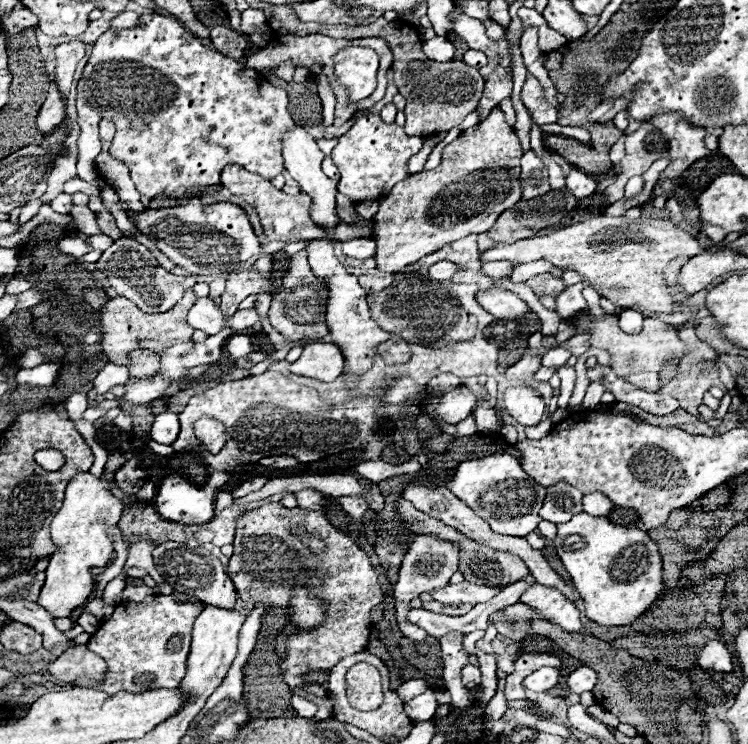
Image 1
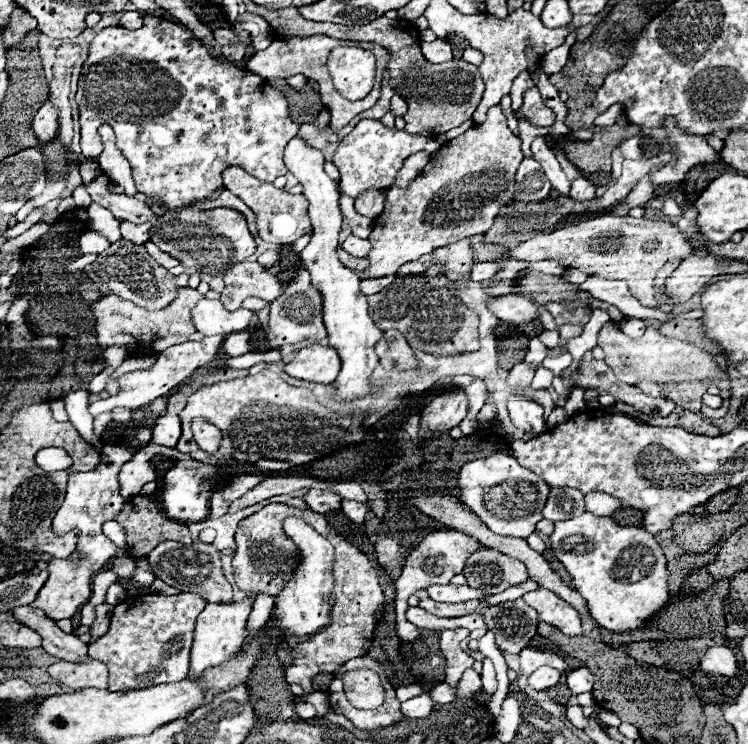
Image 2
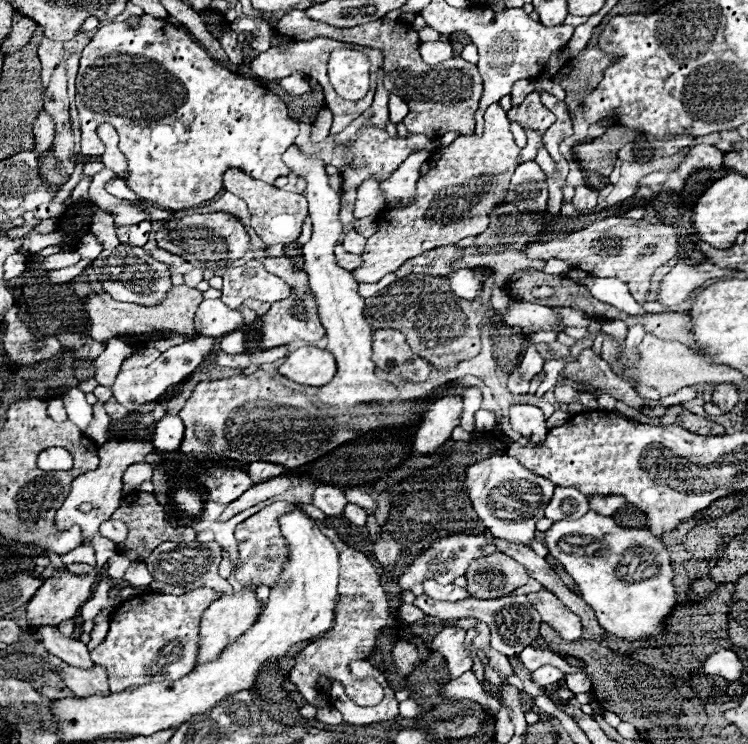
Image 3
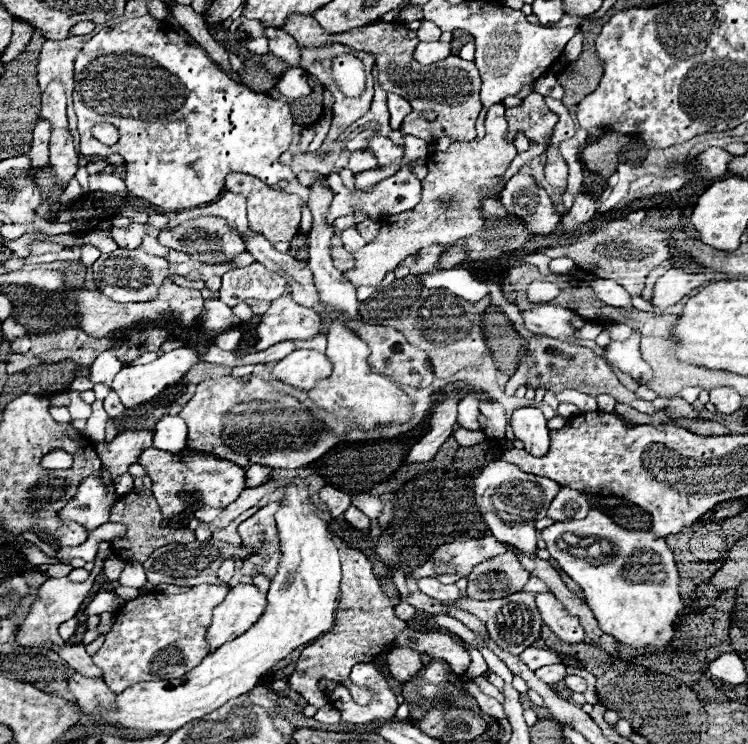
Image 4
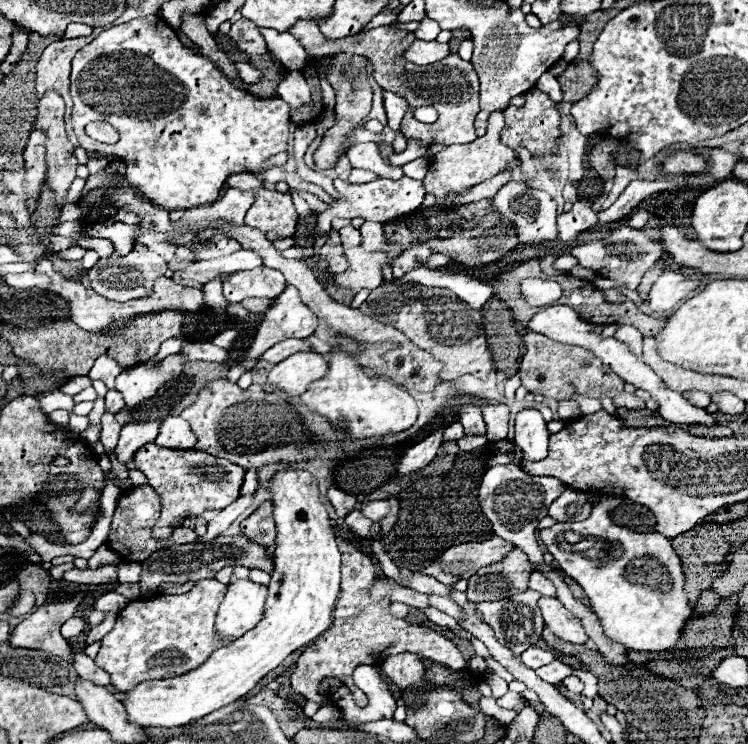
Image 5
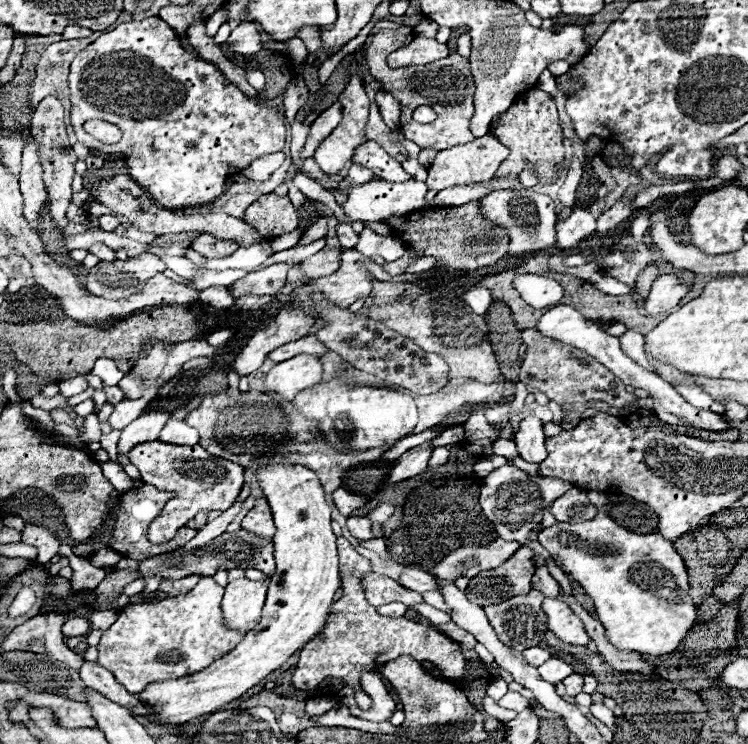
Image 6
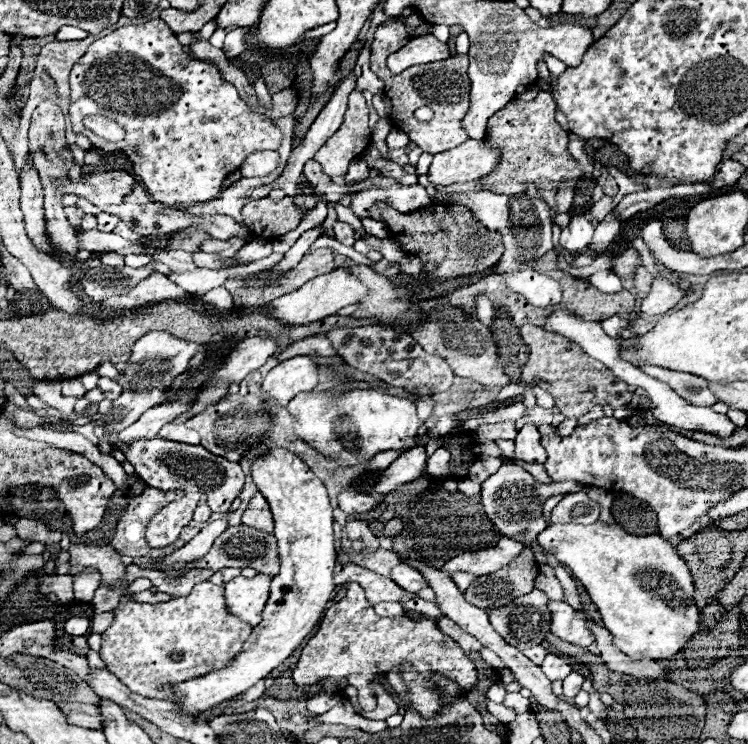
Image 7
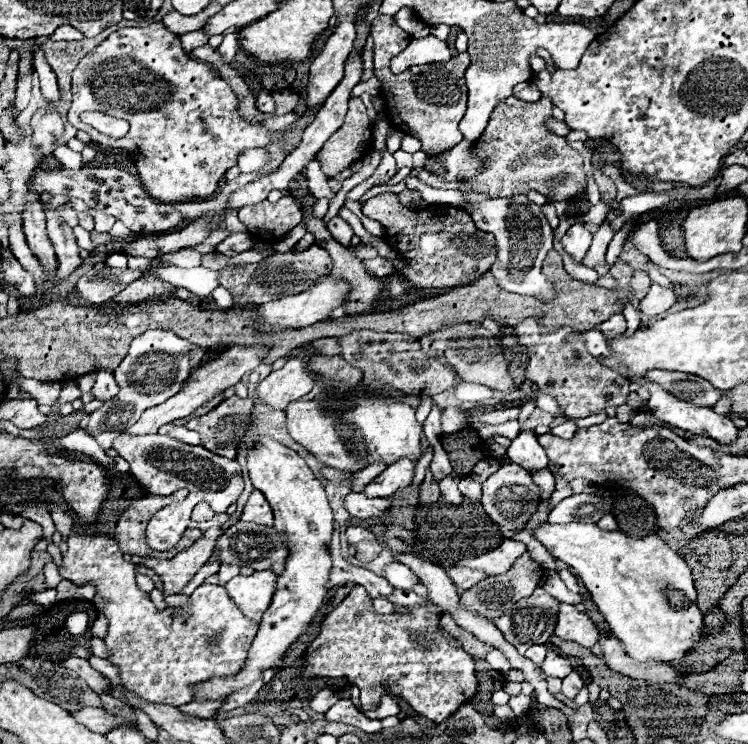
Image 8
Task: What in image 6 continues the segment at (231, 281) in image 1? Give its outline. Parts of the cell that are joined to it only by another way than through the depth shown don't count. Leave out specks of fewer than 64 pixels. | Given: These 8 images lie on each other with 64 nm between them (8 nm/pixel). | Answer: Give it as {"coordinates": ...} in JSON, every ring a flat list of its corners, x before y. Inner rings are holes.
{"coordinates":[[286,260,286,262,280,262,280,264,272,264,272,266,264,268,264,270,250,272,244,278,240,278,238,282,234,282,230,294,234,298,238,298,242,294,248,294,248,292,254,292,254,294,274,294,274,292,278,292,284,286,286,272,288,272,288,268,292,264,294,264,292,260]]}

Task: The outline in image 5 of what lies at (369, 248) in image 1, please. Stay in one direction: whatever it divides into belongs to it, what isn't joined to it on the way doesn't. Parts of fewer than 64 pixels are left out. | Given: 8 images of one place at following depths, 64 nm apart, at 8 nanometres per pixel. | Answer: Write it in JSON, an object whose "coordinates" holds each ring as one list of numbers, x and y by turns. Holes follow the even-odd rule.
{"coordinates":[[350,224,340,228,340,238,342,238,342,246,344,248,354,248,354,246,360,246,360,232,356,228,352,228]]}

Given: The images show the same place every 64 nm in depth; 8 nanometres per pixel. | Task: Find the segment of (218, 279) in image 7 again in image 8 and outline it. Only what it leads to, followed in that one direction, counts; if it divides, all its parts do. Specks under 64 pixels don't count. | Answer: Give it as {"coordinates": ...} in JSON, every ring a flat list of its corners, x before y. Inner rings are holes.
{"coordinates":[[196,266,196,268,148,268,140,278,154,276,158,280,164,280,176,288,186,288,188,292,196,296,210,296,212,290,218,288,218,274,210,268]]}

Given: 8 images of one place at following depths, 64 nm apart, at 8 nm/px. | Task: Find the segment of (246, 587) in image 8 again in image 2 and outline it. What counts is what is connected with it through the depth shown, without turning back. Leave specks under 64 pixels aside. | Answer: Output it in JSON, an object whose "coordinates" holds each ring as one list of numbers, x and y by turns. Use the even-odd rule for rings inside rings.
{"coordinates":[[244,598,240,602,210,602,196,620,194,644,192,644,192,658,190,658,190,678,200,676,204,670,226,662,244,642,248,616,252,612,254,600]]}

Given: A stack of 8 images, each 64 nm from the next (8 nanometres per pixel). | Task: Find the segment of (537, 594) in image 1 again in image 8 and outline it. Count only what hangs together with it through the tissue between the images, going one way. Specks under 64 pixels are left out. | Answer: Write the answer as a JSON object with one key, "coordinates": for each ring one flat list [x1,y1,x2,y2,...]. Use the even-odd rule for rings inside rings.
{"coordinates":[[560,604,554,634,562,640,572,640,584,648,592,648,598,642,600,630,586,614,578,612,572,604]]}

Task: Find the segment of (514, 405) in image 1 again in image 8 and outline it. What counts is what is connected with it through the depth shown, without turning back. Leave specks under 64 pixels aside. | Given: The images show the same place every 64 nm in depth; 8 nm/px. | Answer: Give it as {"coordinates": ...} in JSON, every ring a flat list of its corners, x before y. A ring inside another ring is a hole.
{"coordinates":[[524,430,512,440,506,456,510,458,510,462,520,464,528,474,544,470,548,466,548,456,538,444,536,434,532,430]]}

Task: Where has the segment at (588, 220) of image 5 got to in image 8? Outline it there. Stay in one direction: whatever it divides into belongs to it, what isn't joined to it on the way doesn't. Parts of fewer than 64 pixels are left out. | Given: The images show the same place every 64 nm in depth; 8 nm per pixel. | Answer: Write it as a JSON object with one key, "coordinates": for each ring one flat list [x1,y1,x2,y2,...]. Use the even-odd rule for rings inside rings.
{"coordinates":[[574,224,566,236,562,238,562,246,564,250,570,254,570,258,580,264,590,248,590,242,592,242,592,232,588,230,588,226,584,224]]}

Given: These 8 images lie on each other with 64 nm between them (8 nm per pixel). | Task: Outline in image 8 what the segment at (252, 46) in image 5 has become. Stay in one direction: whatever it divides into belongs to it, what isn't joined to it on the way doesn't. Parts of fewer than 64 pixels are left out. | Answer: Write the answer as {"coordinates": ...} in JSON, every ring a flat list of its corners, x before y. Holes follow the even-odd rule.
{"coordinates":[[232,32,232,34,226,34,224,36,224,40,222,40,222,44,218,46,218,52,220,52,220,56,222,56,222,60,224,62,232,62,234,60,234,56,236,56,236,50,238,50,238,32]]}

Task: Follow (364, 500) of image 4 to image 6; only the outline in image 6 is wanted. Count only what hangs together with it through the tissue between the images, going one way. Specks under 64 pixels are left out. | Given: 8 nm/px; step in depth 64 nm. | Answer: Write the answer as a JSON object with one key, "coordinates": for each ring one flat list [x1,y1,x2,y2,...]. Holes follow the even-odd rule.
{"coordinates":[[380,504,376,510,372,510,372,512,368,514,368,518,370,518,372,522,384,524,392,514,394,514,394,506,390,506,390,504]]}

